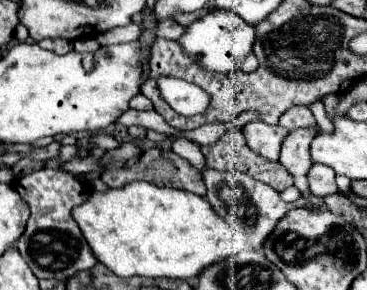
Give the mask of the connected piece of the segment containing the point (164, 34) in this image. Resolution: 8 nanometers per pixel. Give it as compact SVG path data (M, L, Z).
M159 22L157 34L161 38L179 38L179 34L183 34L183 26L177 22Z

